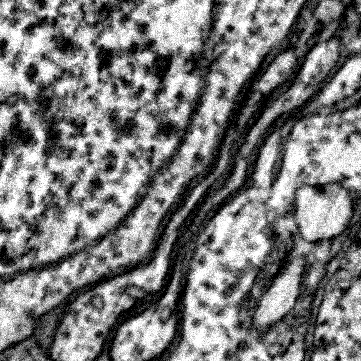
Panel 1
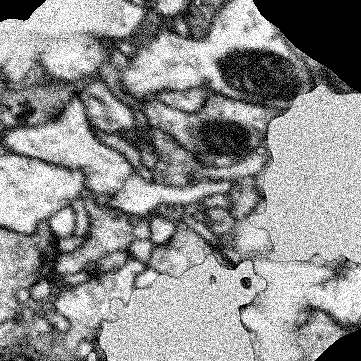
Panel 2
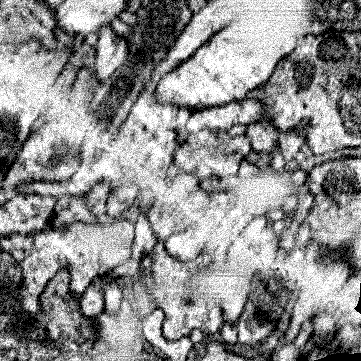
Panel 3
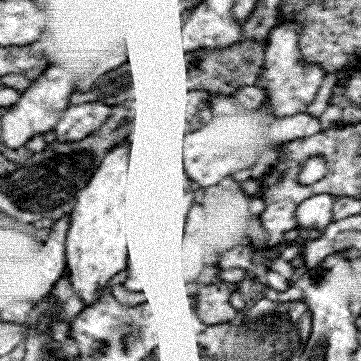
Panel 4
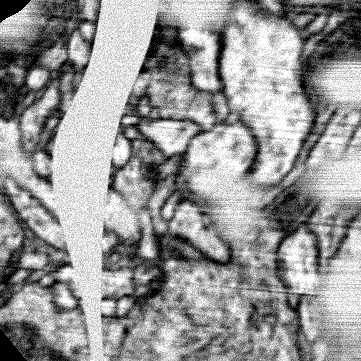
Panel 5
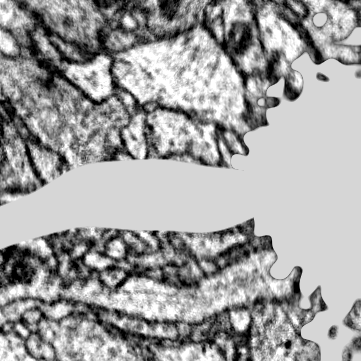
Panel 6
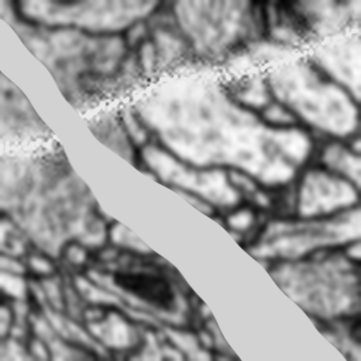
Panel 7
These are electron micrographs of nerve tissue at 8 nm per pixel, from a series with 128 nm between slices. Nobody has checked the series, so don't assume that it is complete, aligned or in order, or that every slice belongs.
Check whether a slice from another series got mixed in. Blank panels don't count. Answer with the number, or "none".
1

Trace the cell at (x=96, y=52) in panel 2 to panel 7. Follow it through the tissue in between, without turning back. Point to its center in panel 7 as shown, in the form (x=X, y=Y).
(x=319, y=102)

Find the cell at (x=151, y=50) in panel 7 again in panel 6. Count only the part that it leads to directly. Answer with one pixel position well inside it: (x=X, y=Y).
(x=90, y=78)

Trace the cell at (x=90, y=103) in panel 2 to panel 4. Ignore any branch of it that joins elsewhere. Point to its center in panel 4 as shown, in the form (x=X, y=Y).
(x=77, y=123)

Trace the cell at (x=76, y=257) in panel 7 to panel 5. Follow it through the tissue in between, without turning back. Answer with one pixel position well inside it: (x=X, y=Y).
(x=118, y=150)

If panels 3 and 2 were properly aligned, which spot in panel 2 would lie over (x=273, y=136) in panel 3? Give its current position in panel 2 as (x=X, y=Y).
(x=40, y=269)

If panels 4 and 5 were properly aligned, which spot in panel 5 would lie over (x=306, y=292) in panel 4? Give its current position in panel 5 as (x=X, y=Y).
(x=18, y=87)

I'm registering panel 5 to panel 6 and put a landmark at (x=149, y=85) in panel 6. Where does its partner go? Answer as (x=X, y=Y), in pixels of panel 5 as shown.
(x=256, y=95)

